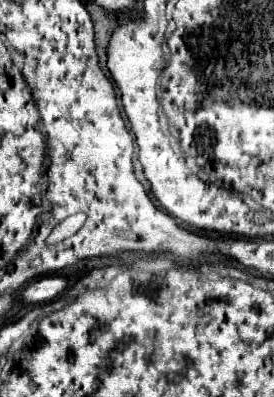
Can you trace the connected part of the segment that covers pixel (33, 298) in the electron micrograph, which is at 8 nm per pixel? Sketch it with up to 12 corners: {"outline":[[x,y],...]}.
{"outline":[[43,276],[21,292],[25,302],[51,302],[69,284]]}

